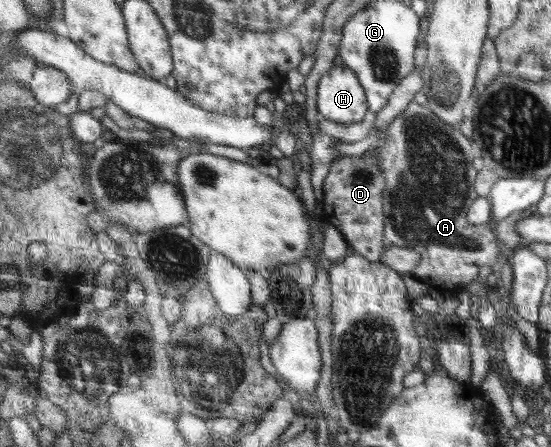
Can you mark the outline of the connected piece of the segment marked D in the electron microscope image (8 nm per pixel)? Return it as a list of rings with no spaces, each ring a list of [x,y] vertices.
[[[381,137],[377,145],[361,156],[334,159],[325,177],[323,188],[322,223],[330,223],[338,228],[349,244],[350,253],[366,256],[368,260],[379,262],[386,251],[384,239],[385,216],[382,210],[382,193],[386,181],[378,166],[378,149],[384,146],[386,139]]]

